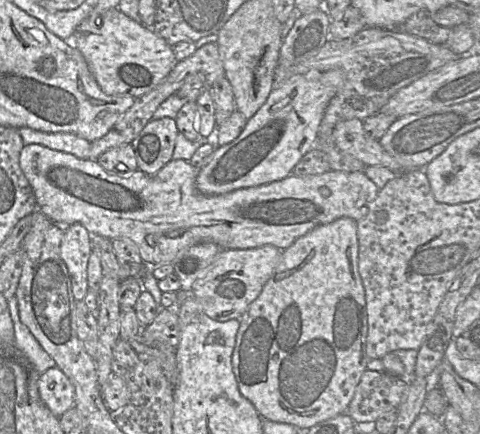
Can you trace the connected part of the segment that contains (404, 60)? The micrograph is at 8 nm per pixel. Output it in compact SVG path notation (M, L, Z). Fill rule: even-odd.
M366 27L353 37L327 41L316 53L298 64L277 65L273 76L274 87L295 75L306 74L310 71L342 71L343 81L337 87L335 95L329 101L324 112L316 138L316 149L320 149L327 155L331 170L363 172L366 165L362 161L343 152L336 146L332 137L335 125L340 121L354 118L365 120L379 113L398 90L459 58L460 56L445 45L436 45L421 37L398 30Z

